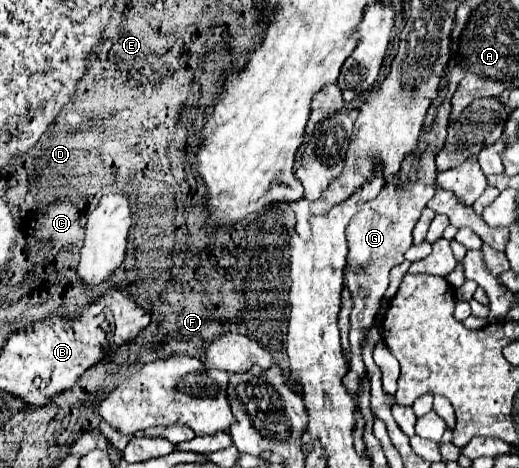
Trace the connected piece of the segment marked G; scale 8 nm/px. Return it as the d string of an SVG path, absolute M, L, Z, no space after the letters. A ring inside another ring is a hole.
M454 67L450 73L450 87L448 87L450 93L438 107L438 117L434 119L432 129L428 133L420 135L418 151L414 155L414 157L418 157L418 161L410 161L410 157L406 157L402 171L398 173L398 179L392 185L386 185L376 199L366 203L362 207L362 211L352 217L350 227L346 229L346 239L348 239L350 251L348 251L348 261L344 267L344 283L352 291L354 309L350 313L350 349L348 349L350 365L348 365L348 373L342 379L342 385L346 387L346 391L350 393L350 397L354 401L358 401L358 387L362 385L362 381L368 375L366 365L362 361L362 347L366 341L366 333L372 327L374 317L384 299L384 293L388 287L388 273L392 267L396 267L404 261L404 253L412 247L412 229L414 229L416 221L420 219L422 209L436 193L434 179L436 179L438 171L436 171L434 157L444 147L446 127L448 127L448 117L450 117L450 95L454 95L460 81L462 81L462 69ZM398 185L408 187L408 189L396 189Z

